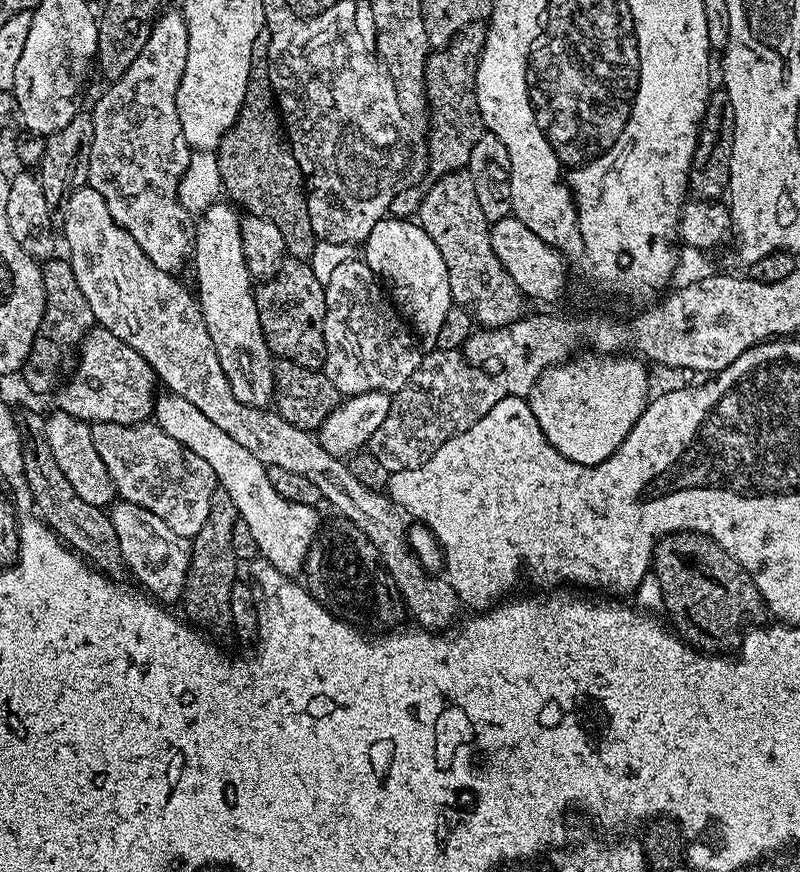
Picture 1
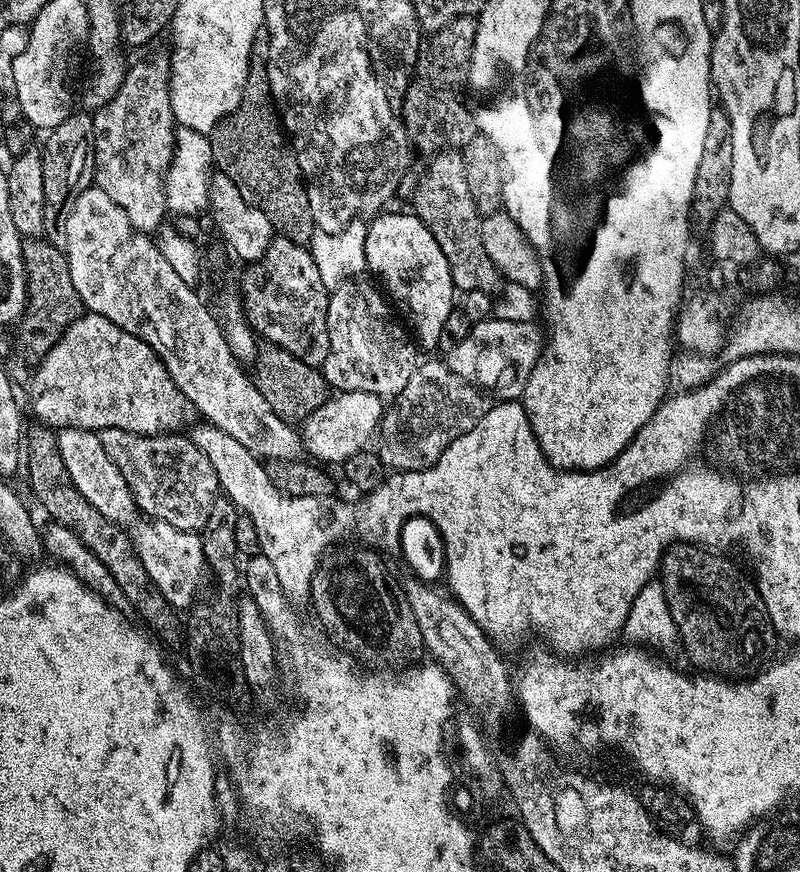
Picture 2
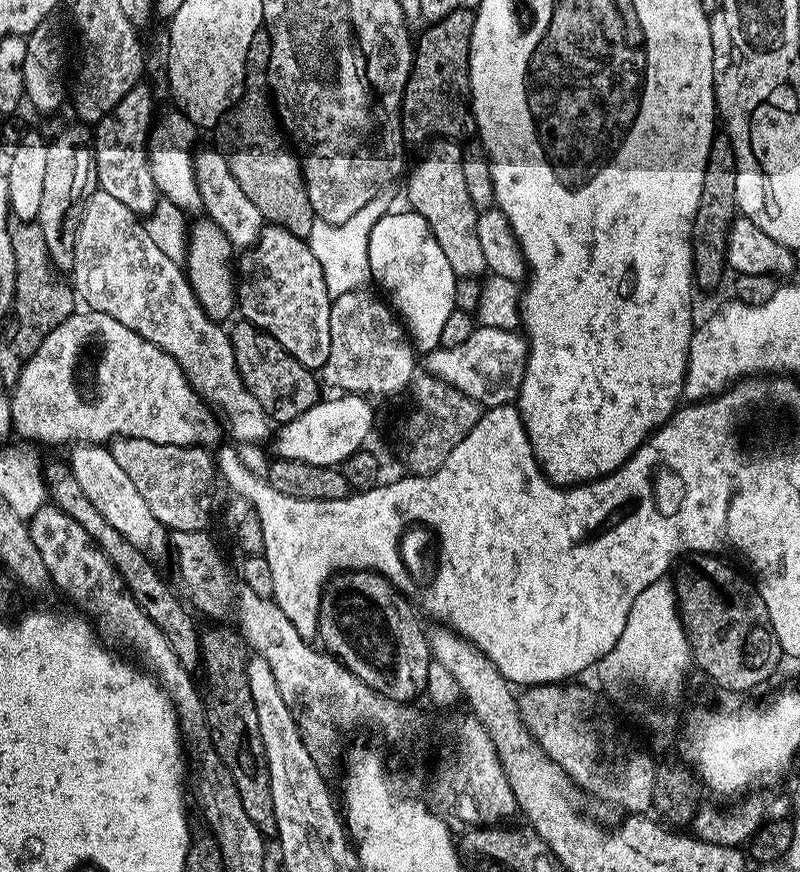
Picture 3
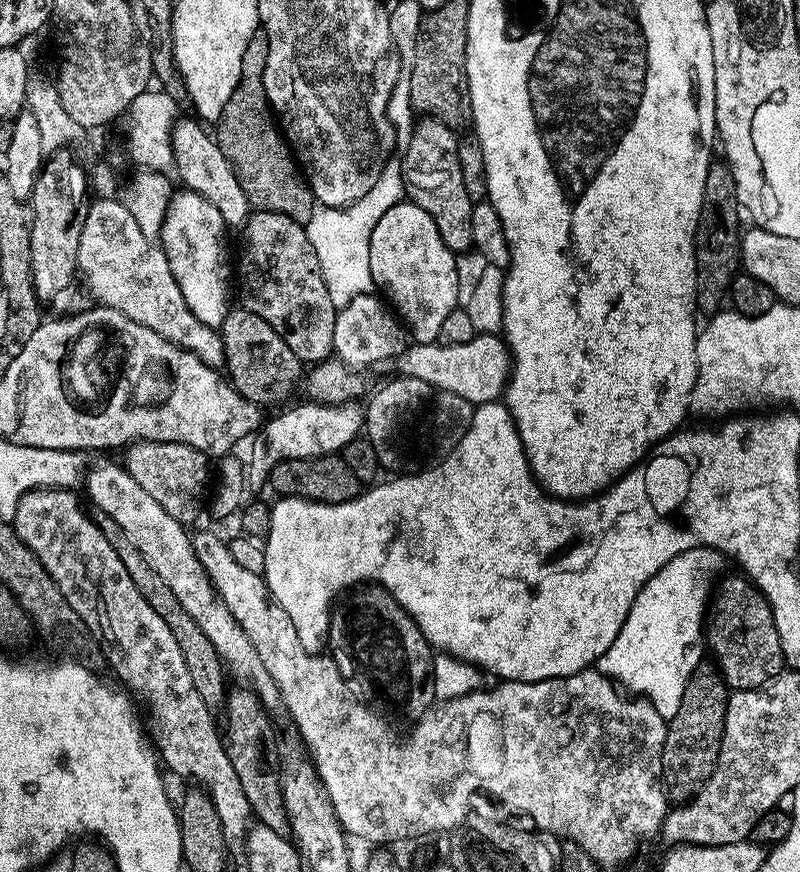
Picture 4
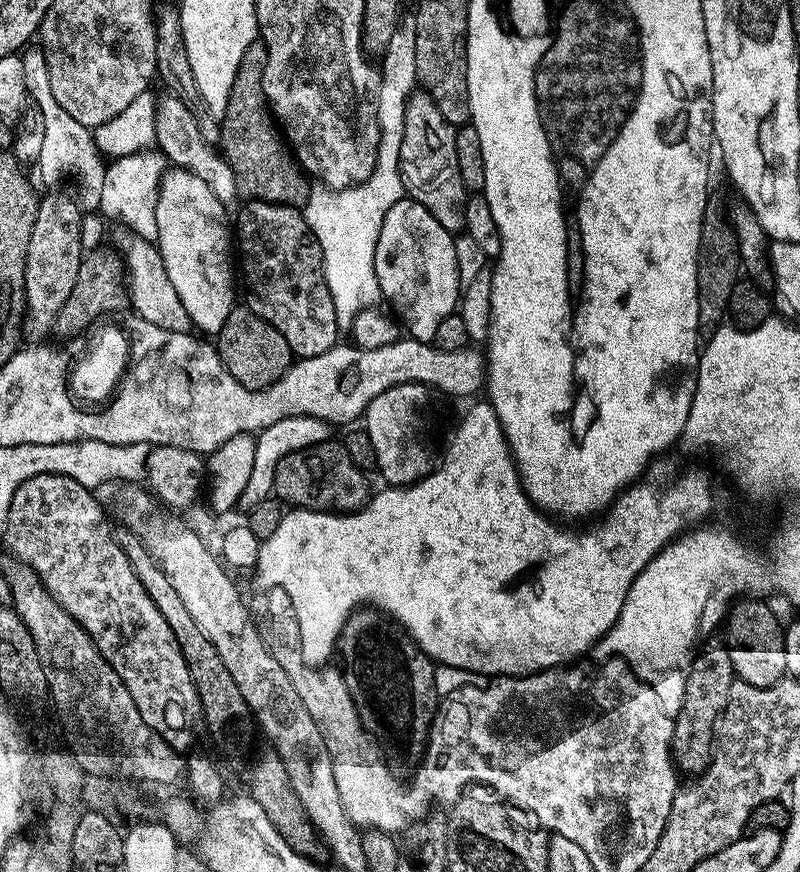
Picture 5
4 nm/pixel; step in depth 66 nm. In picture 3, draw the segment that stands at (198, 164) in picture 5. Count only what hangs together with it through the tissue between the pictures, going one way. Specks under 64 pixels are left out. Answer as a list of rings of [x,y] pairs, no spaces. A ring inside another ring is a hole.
[[[215,147],[208,148],[205,152],[196,152],[192,161],[194,178],[197,179],[198,192],[201,195],[202,212],[207,219],[214,221],[218,226],[222,226],[226,238],[230,238],[233,249],[247,250],[255,244],[256,239],[260,237],[260,231],[266,226],[266,221],[246,198],[242,186],[238,186],[234,174],[230,174],[230,166],[226,166],[226,158]]]

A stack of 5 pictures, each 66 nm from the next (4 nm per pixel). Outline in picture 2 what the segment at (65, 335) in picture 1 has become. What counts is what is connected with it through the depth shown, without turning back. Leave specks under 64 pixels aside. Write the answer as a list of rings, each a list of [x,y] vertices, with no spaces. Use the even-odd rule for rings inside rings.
[[[46,238],[25,239],[22,243],[22,258],[28,279],[28,303],[15,329],[16,336],[14,332],[14,347],[10,352],[13,373],[23,368],[35,370],[48,351],[64,336],[65,330],[85,311],[78,290],[74,290],[74,278],[70,278],[70,266],[63,248],[56,248]]]

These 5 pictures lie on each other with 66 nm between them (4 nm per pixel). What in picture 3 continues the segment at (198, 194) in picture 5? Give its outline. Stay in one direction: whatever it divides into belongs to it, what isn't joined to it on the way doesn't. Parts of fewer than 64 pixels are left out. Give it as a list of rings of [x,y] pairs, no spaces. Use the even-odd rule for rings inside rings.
[[[207,218],[196,219],[191,221],[187,229],[187,252],[182,267],[204,313],[214,321],[224,322],[227,321],[227,316],[231,312],[235,313],[238,308],[236,303],[238,280],[233,268],[234,249],[230,238],[226,238],[225,232],[222,231],[222,226]]]

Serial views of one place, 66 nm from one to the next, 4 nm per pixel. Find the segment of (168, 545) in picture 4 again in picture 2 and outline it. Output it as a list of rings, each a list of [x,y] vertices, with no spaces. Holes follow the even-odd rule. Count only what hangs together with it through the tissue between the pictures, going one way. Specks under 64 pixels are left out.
[[[62,428],[56,432],[58,438],[58,454],[62,454],[62,462],[70,473],[70,482],[78,486],[78,494],[94,506],[110,522],[121,526],[131,526],[138,519],[136,499],[132,497],[130,486],[126,486],[126,478],[122,478],[122,470],[110,462],[110,454],[106,454],[106,446],[102,446],[97,433],[85,428]]]

